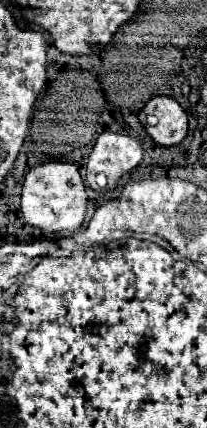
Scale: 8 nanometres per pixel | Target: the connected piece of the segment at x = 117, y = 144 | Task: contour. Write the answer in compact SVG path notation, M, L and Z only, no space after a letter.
M103 132L87 162L87 185L96 192L111 190L117 186L117 180L133 170L143 158L141 144L123 134Z

